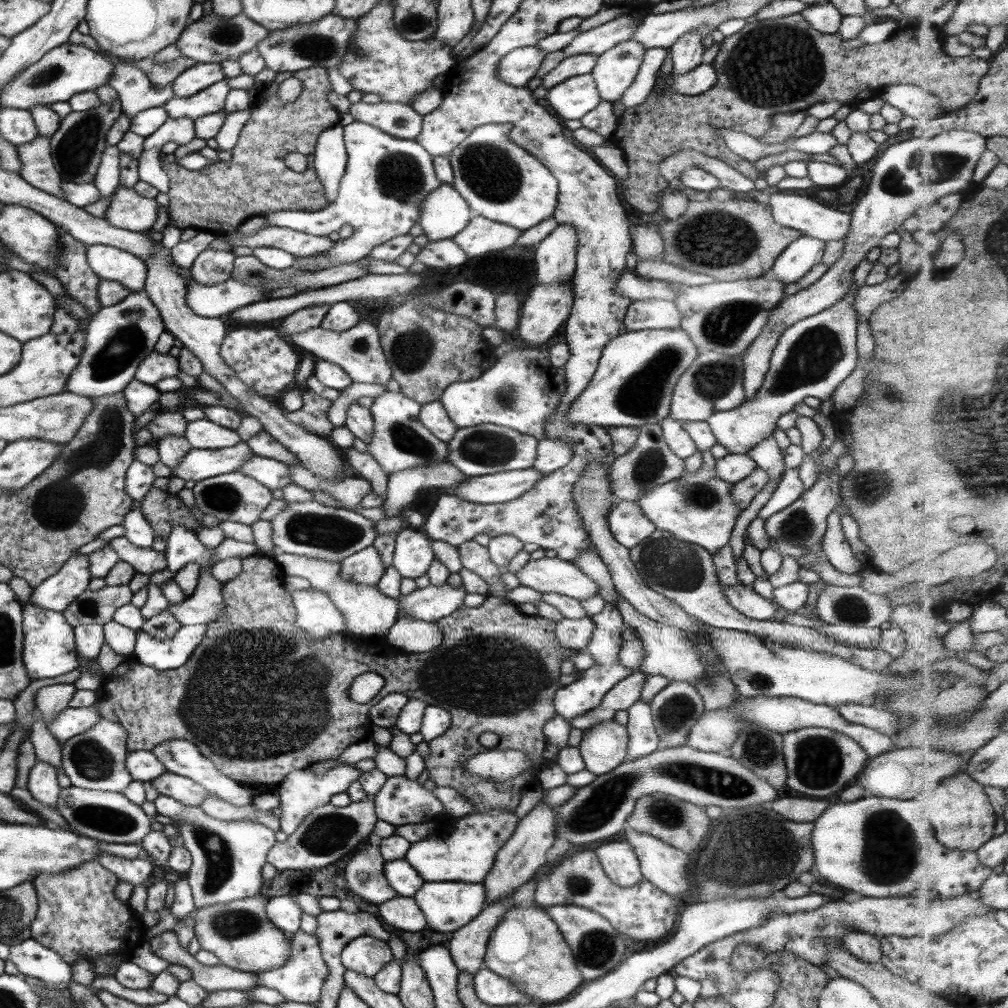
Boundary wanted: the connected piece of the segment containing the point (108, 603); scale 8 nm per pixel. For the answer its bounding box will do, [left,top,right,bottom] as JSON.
[63,585,133,625]

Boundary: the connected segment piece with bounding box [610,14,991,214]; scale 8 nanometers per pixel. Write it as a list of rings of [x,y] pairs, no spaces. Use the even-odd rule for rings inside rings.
[[[800,15],[786,18],[748,21],[739,32],[726,37],[720,43],[718,55],[711,64],[718,79],[709,91],[696,96],[686,96],[671,90],[672,76],[658,74],[652,94],[636,106],[626,108],[619,117],[618,128],[610,136],[613,143],[624,153],[628,165],[628,178],[622,184],[622,196],[635,210],[652,214],[658,210],[662,188],[668,188],[666,178],[660,174],[660,162],[678,151],[692,149],[709,157],[726,162],[734,160],[733,152],[720,138],[718,129],[742,131],[753,137],[760,137],[770,130],[771,119],[780,112],[807,110],[817,102],[838,100],[842,105],[858,105],[862,101],[878,98],[885,86],[892,84],[913,84],[924,90],[932,90],[944,101],[948,112],[964,109],[980,92],[980,84],[991,71],[991,60],[978,56],[950,56],[945,49],[949,34],[938,18],[921,18],[914,22],[903,23],[896,33],[880,44],[860,45],[856,49],[842,47],[840,34],[822,34],[809,26]]]

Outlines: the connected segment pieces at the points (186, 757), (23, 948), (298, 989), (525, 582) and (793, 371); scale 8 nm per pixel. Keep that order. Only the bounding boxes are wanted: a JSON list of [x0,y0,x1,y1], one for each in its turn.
[[151,738,254,807],[9,937,72,989],[254,930,329,1004],[515,556,600,600],[706,284,859,454]]

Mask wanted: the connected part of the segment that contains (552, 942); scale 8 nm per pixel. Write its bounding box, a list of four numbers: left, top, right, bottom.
[484,903,584,1004]

